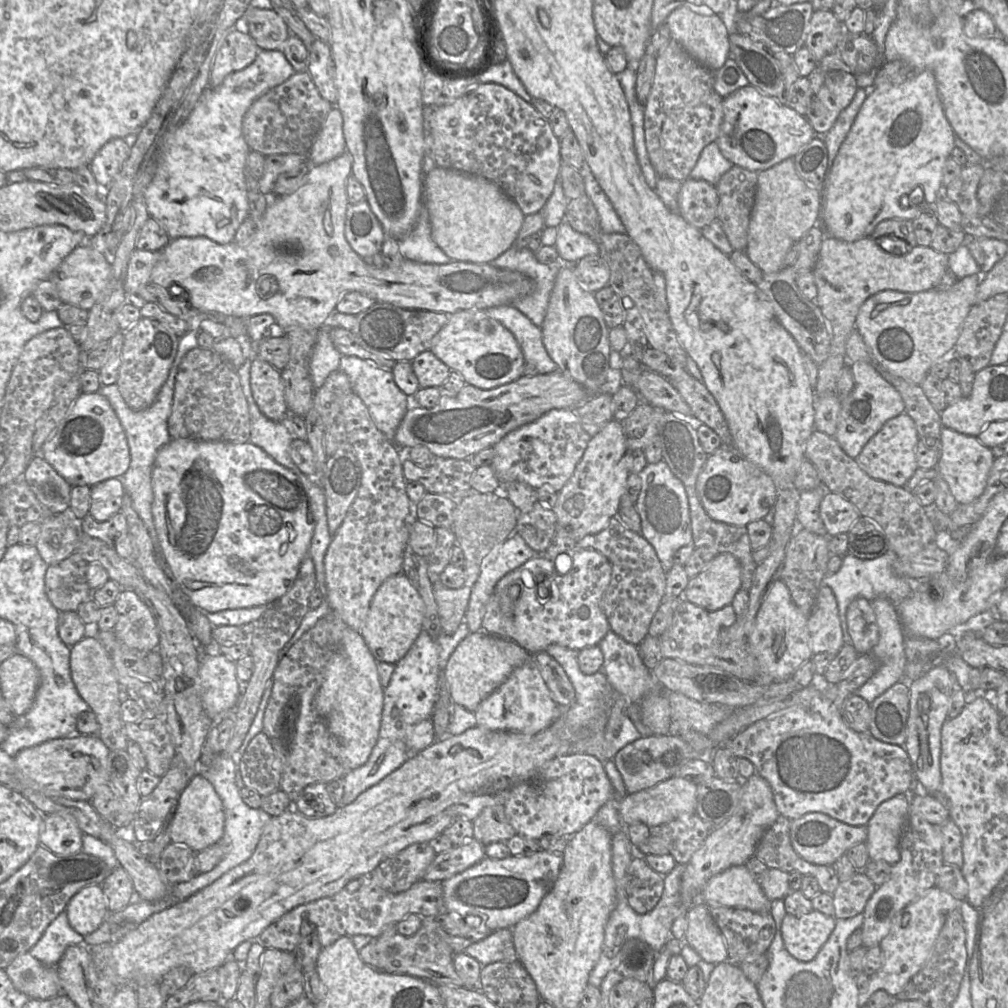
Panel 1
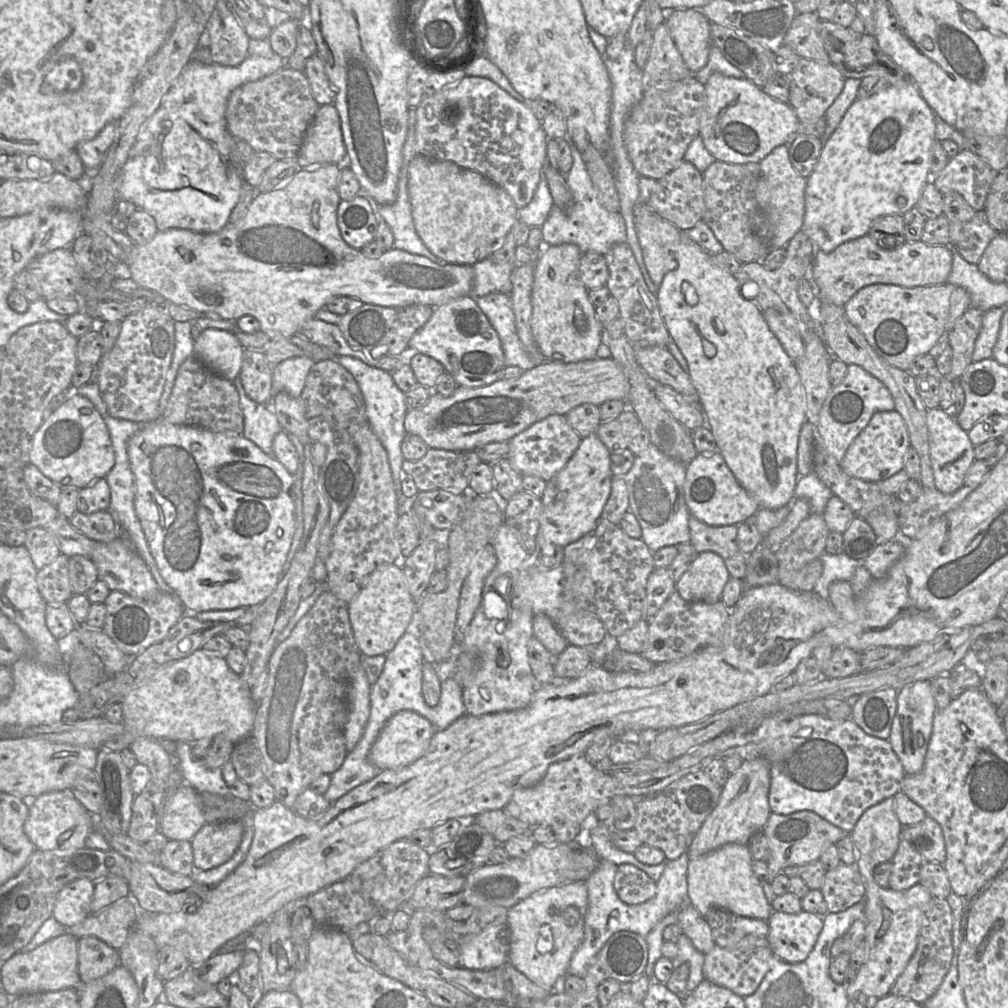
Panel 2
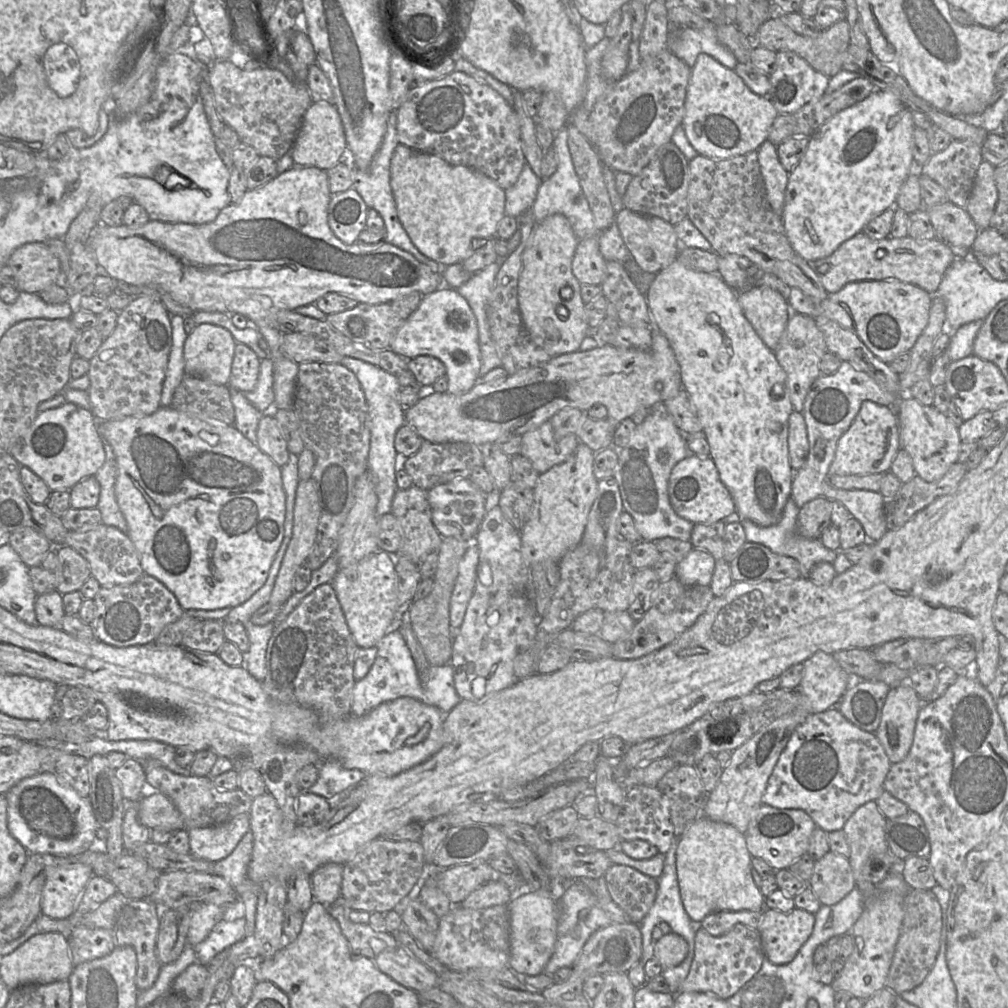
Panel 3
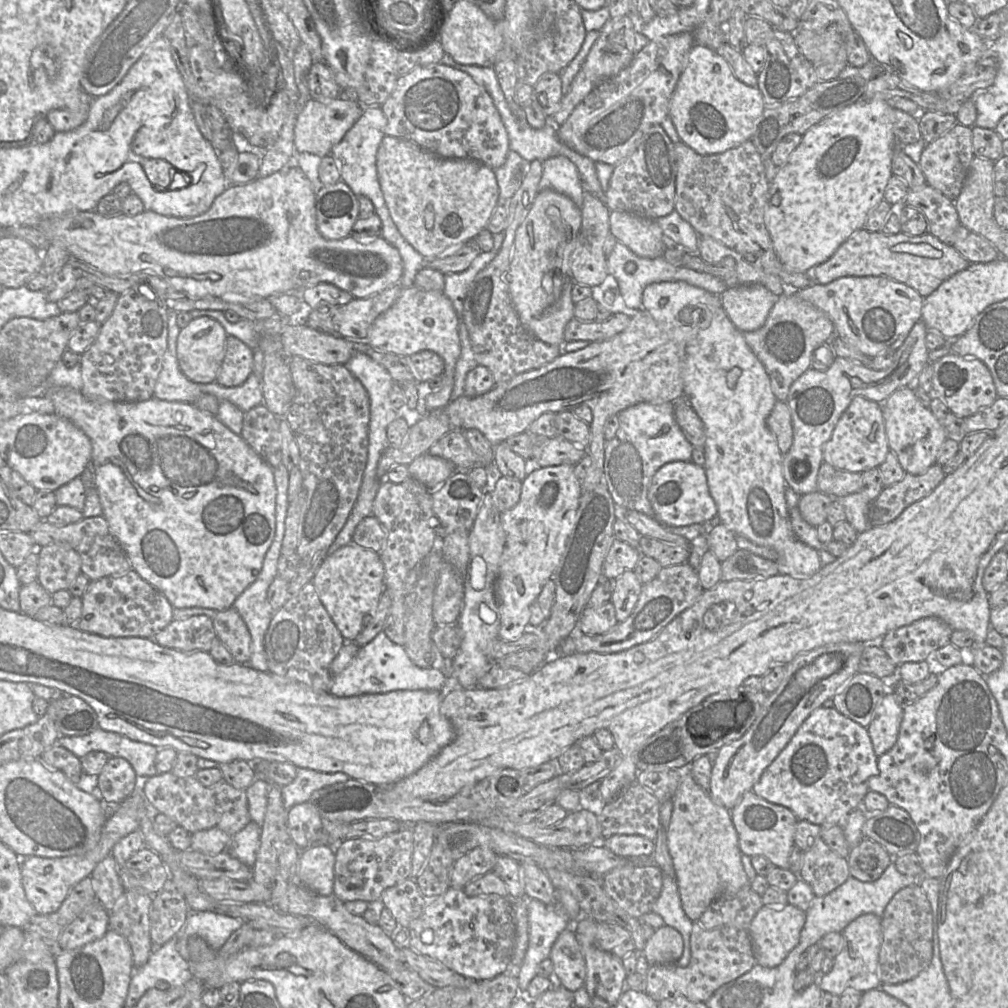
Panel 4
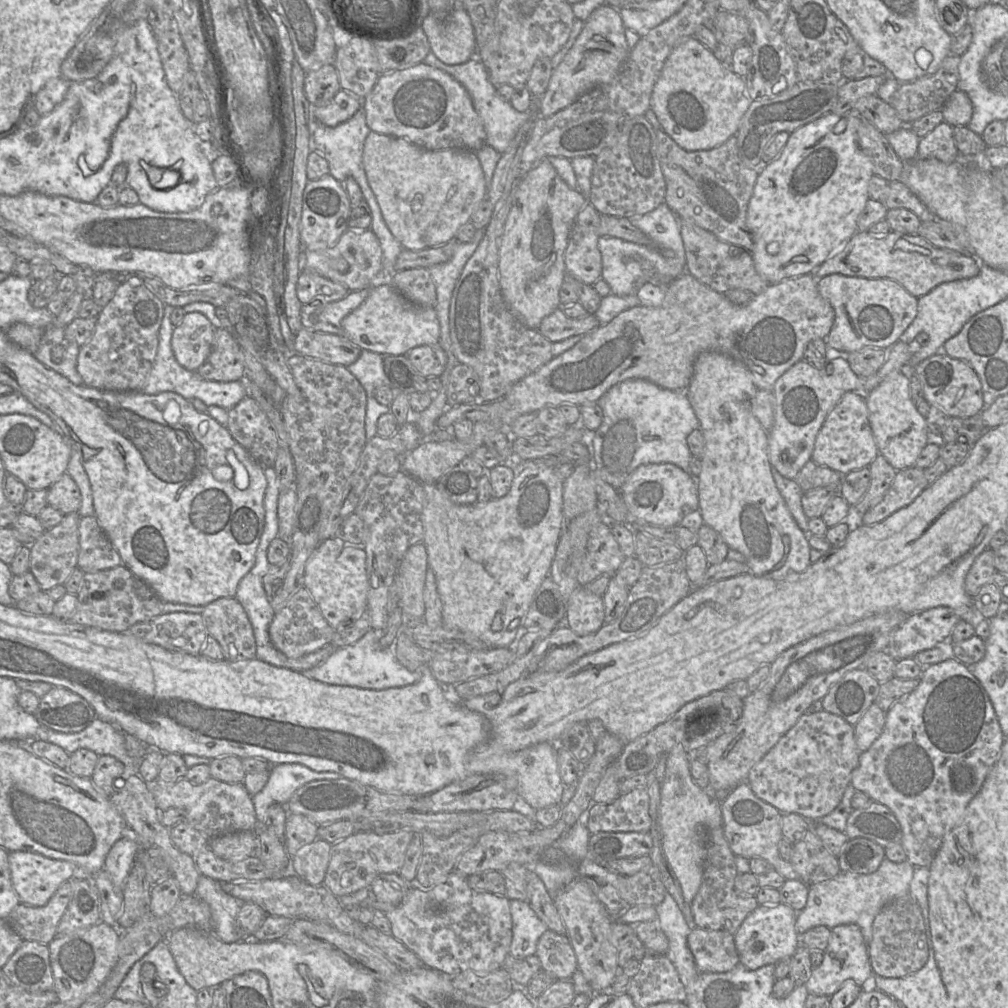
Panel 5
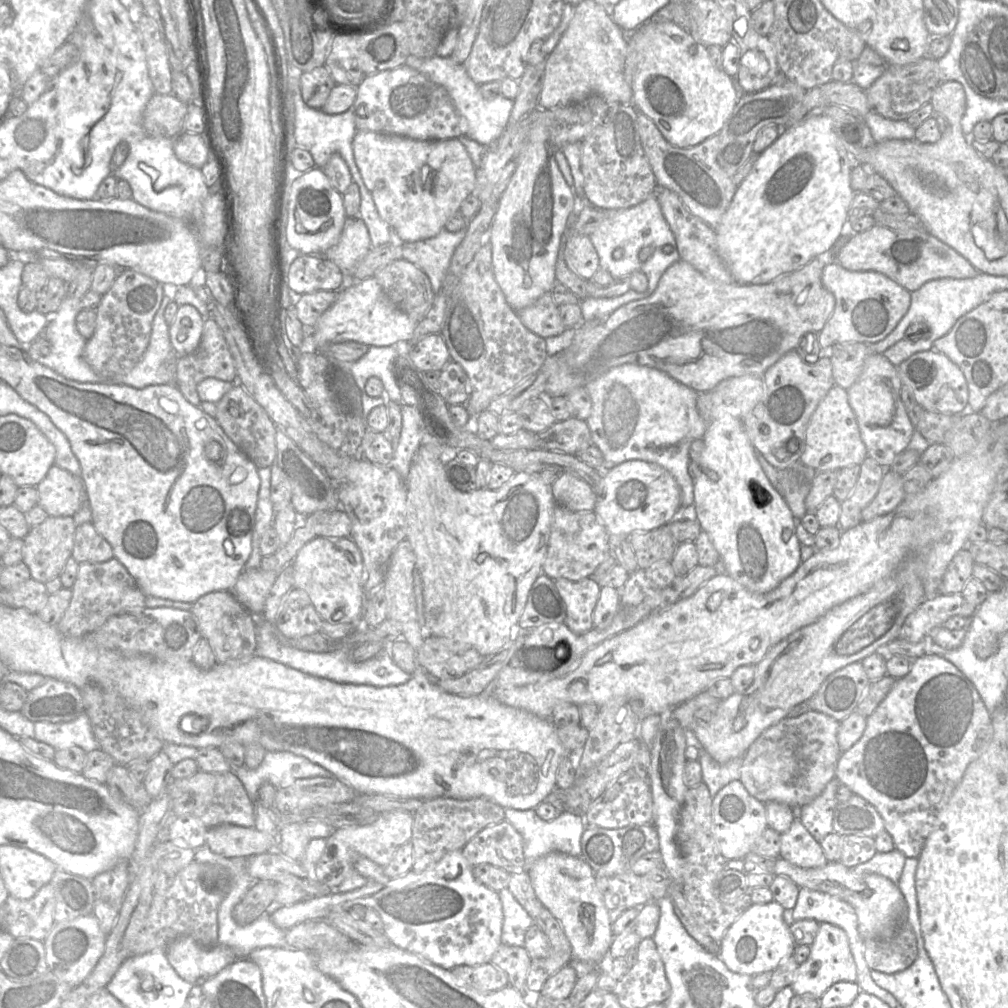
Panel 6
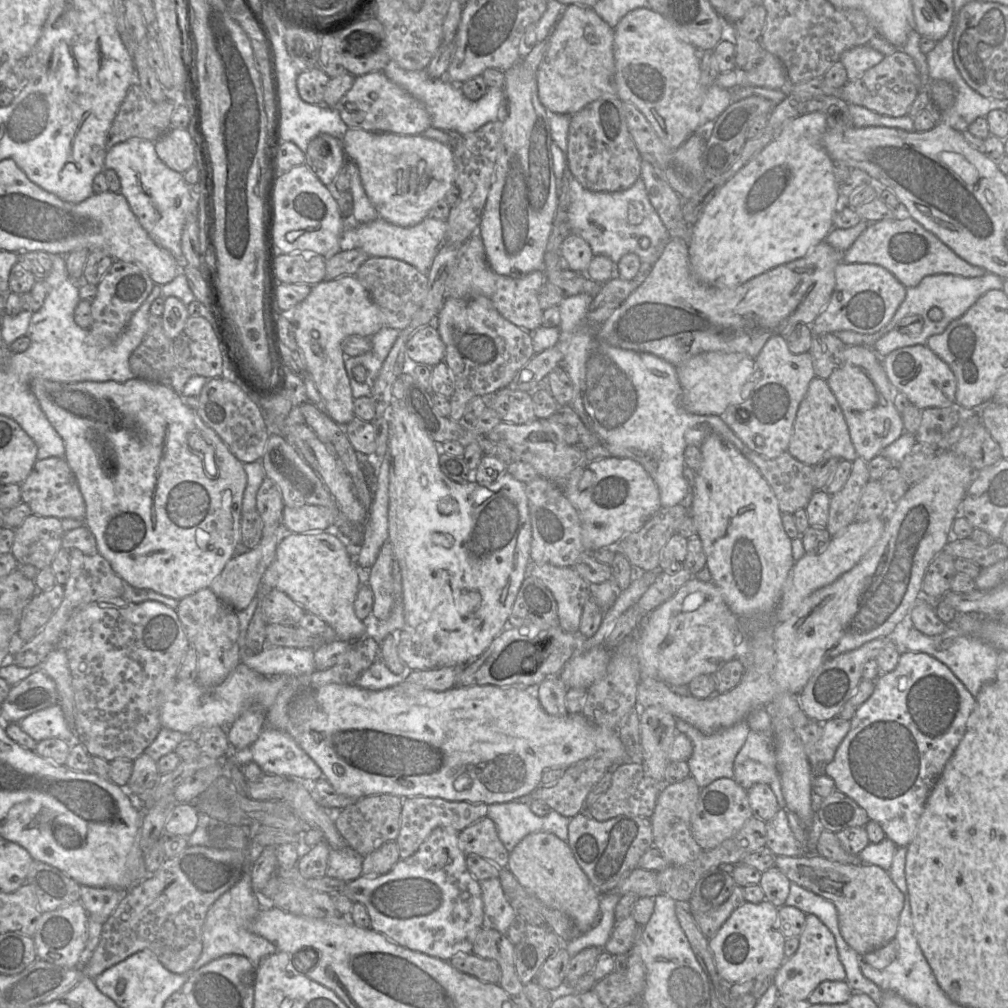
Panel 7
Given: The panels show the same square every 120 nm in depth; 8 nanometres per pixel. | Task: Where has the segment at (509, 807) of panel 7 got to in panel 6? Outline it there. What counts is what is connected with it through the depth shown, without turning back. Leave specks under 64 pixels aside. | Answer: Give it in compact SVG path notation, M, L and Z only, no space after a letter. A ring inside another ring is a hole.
M504 808L504 812L505 820L523 837L526 868L530 868L537 859L551 852L561 852L574 857L581 856L581 837L586 827L585 820L581 816L567 811L559 811L555 819L545 821L537 816L534 809Z

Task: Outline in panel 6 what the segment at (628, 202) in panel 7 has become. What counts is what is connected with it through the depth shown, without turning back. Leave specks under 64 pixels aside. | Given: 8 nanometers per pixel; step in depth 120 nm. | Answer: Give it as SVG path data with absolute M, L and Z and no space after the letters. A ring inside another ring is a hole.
M651 194L643 202L629 208L604 209L602 211L605 212L604 219L589 235L598 253L600 267L607 270L614 280L630 277L636 271L643 272L648 279L646 292L650 295L656 289L664 272L681 259L675 237L655 194ZM646 246L654 247L654 252L649 259L641 261L639 254L642 248ZM617 248L624 249L624 256L621 259L615 259L613 256L613 252Z

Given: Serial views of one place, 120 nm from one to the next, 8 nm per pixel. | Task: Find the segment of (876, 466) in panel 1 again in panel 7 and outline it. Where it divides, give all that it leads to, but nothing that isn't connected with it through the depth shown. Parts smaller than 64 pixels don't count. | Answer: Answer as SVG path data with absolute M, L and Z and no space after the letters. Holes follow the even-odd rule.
M820 377L811 380L799 405L787 452L810 466L815 466L823 457L828 456L851 462L858 458L843 411L826 380Z

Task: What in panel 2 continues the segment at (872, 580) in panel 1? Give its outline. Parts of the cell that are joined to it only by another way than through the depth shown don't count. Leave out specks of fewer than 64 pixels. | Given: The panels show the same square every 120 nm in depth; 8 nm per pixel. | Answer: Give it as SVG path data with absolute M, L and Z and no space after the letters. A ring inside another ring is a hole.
M825 552L819 559L822 562L823 572L814 586L814 591L831 603L830 584L837 580L849 582L856 568L863 564L863 560L852 559L845 552L839 555L831 555Z

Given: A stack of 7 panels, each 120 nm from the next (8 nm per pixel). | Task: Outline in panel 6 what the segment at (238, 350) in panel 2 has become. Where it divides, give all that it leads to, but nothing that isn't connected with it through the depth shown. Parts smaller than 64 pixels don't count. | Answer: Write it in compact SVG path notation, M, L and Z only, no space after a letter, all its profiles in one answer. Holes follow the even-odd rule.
M180 305L175 319L169 325L169 337L178 357L186 356L200 344L204 321L199 311L189 305Z

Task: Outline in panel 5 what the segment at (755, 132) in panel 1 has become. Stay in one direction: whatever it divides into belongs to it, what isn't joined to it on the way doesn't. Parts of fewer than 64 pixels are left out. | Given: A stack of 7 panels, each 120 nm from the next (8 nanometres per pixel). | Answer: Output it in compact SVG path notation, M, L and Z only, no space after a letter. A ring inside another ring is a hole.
M690 37L665 61L653 88L650 109L681 148L698 151L713 149L734 136L751 102L744 78L724 68L712 51Z

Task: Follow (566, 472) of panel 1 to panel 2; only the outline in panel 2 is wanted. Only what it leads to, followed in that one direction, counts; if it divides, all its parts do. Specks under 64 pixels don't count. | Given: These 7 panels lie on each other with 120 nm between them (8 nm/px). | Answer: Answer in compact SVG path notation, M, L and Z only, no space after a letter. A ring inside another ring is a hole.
M552 414L535 422L508 441L506 458L521 475L532 475L549 481L577 450L581 437L570 427L565 415Z

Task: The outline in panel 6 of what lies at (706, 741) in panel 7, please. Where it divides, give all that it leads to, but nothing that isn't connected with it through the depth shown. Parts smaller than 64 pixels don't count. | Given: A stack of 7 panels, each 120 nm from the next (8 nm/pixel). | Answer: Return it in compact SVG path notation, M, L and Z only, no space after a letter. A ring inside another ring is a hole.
M703 748L699 750L698 761L702 768L702 781L714 797L723 787L734 780L740 780L742 758L719 763Z

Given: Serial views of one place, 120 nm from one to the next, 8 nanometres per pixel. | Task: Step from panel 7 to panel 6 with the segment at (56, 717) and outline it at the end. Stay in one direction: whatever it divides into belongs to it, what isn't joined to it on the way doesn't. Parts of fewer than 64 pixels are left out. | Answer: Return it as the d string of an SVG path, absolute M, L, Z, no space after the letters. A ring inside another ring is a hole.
M86 713L69 722L34 722L34 730L34 739L51 745L55 750L73 746L79 746L86 752L100 749Z

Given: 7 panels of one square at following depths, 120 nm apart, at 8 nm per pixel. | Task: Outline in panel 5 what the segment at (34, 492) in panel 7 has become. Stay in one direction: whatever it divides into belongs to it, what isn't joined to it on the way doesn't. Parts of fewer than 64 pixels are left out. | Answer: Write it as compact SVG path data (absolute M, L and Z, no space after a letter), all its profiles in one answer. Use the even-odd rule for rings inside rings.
M65 473L47 489L48 506L60 511L63 515L77 513L81 506L80 490L72 479Z

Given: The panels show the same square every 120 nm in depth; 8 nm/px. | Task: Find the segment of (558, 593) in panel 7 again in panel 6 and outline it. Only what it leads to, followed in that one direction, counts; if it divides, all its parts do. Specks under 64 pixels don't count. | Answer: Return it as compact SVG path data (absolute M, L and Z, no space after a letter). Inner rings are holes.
M591 577L579 581L557 578L554 583L566 606L564 624L576 635L591 630L601 587Z

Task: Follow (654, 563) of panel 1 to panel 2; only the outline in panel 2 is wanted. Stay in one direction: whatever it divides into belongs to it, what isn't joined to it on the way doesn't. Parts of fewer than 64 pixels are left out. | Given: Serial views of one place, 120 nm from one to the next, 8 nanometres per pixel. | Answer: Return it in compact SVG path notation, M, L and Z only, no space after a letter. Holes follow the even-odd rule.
M600 519L596 527L563 550L564 588L581 611L591 612L606 628L608 638L617 638L644 619L644 600L649 575L655 569L651 550L641 538L628 536L619 525Z

